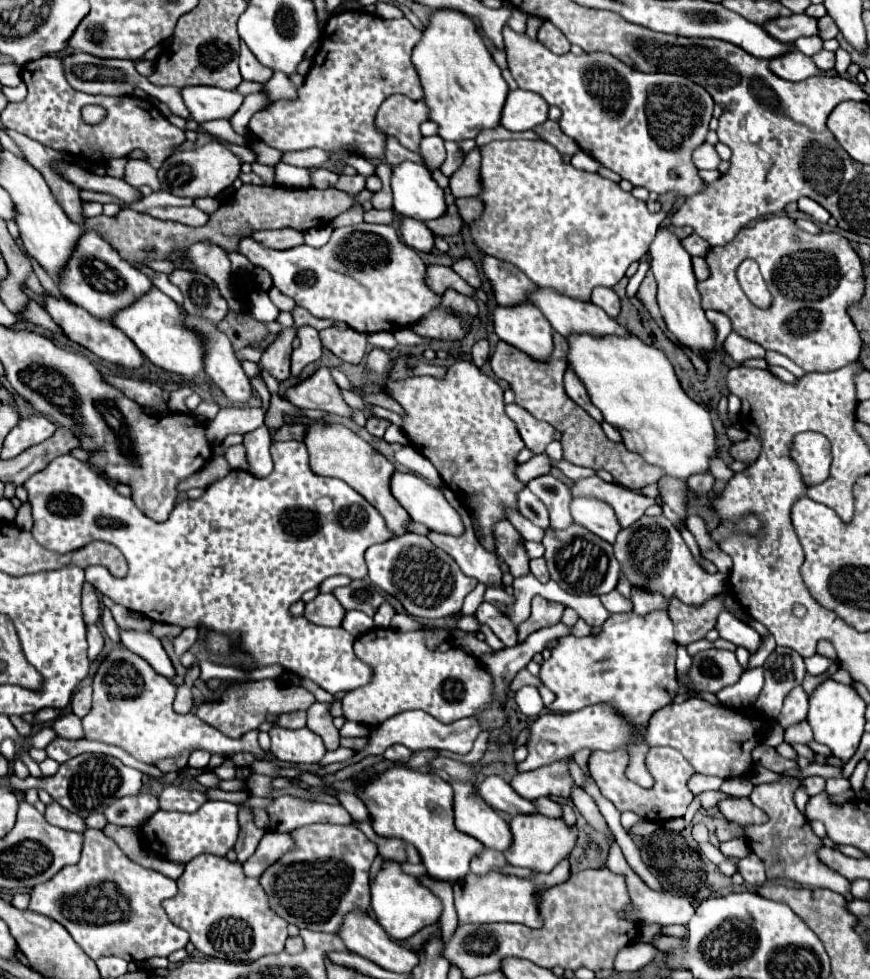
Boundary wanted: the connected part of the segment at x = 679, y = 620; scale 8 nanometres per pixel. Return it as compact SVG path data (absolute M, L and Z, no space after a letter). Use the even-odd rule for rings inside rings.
M722 595L706 601L702 607L688 607L678 599L670 601L670 619L674 623L676 643L688 645L698 639L704 639L710 629L714 629L718 613L724 609Z

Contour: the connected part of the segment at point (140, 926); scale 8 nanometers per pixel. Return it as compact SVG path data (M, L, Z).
M88 829L84 833L82 859L76 865L68 865L62 871L58 871L58 875L54 875L48 883L40 883L38 887L30 889L28 909L64 925L74 937L74 941L94 961L104 955L116 955L126 961L140 963L152 957L168 957L170 953L186 947L188 933L174 925L162 907L162 901L174 897L176 891L176 881L130 861L110 837L106 837L98 829Z

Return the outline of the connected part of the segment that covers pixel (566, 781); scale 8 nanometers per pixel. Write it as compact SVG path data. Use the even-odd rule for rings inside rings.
M562 759L528 773L518 773L510 785L514 787L514 791L518 791L518 795L534 801L538 797L552 797L552 795L570 797L574 779L568 769L568 759Z

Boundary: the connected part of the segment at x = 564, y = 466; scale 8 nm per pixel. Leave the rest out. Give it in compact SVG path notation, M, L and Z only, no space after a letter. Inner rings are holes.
M558 461L556 463L556 467L568 477L568 479L582 479L582 477L590 477L590 475L594 475L596 471L594 469L586 469L586 467L578 467L578 465L572 465L572 463L568 463L568 461Z

